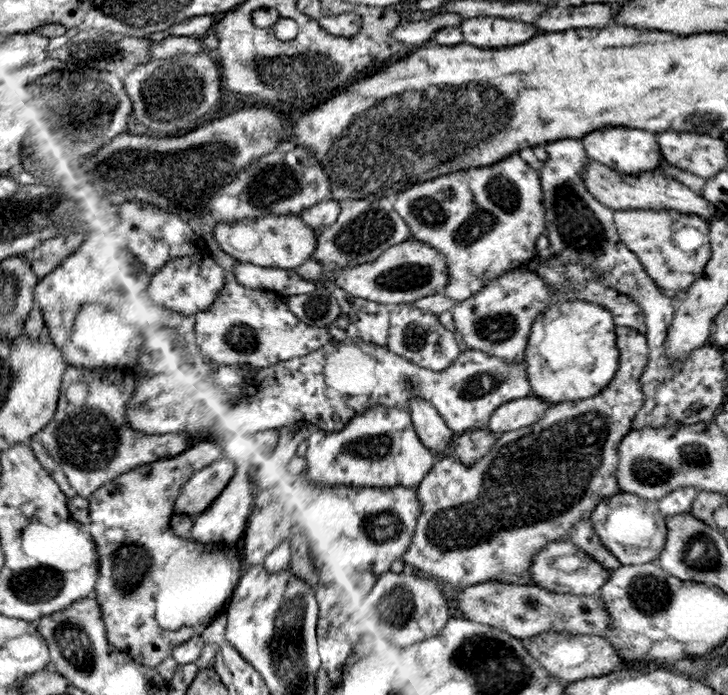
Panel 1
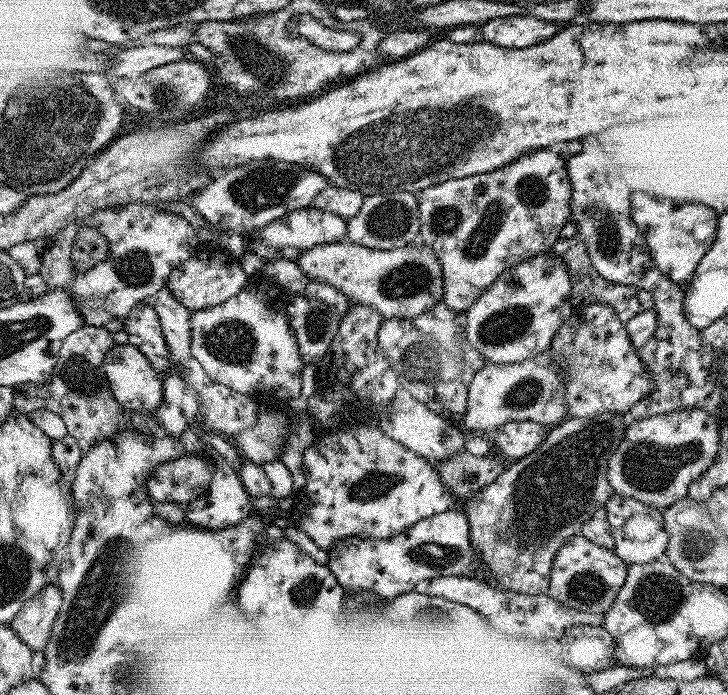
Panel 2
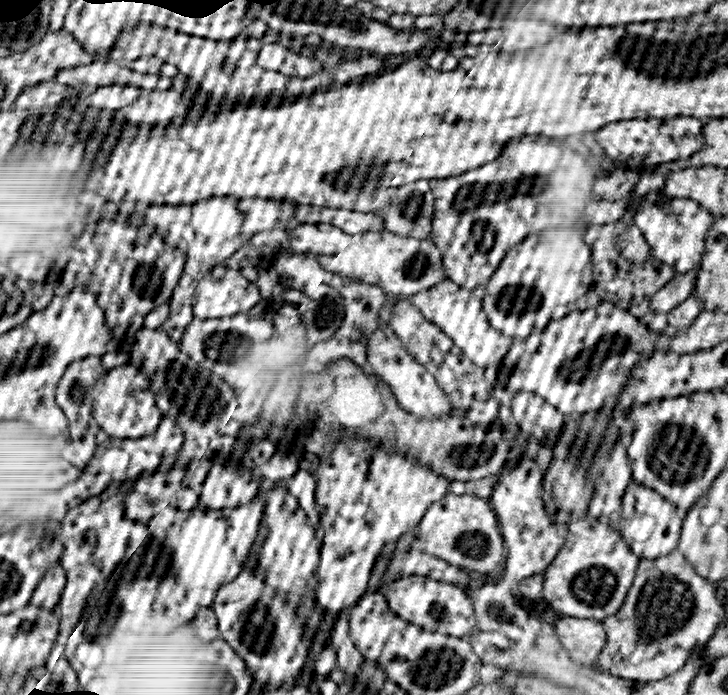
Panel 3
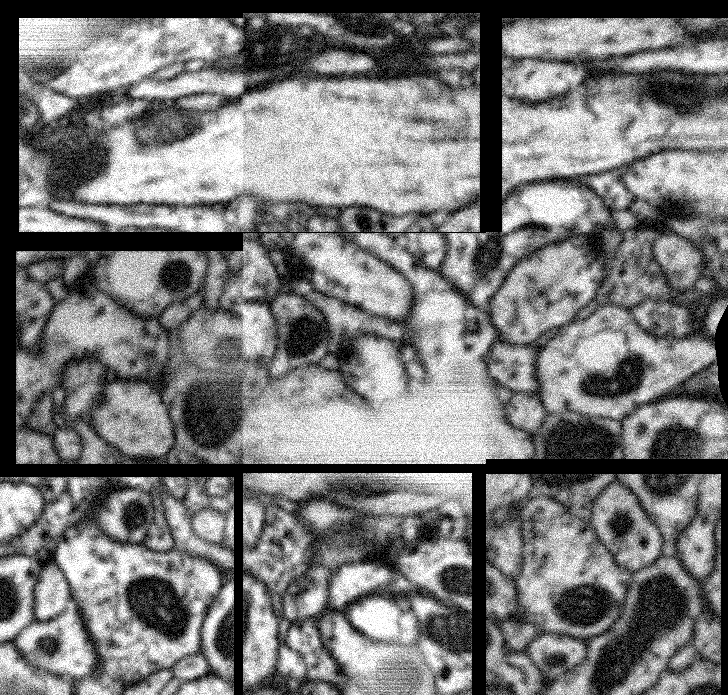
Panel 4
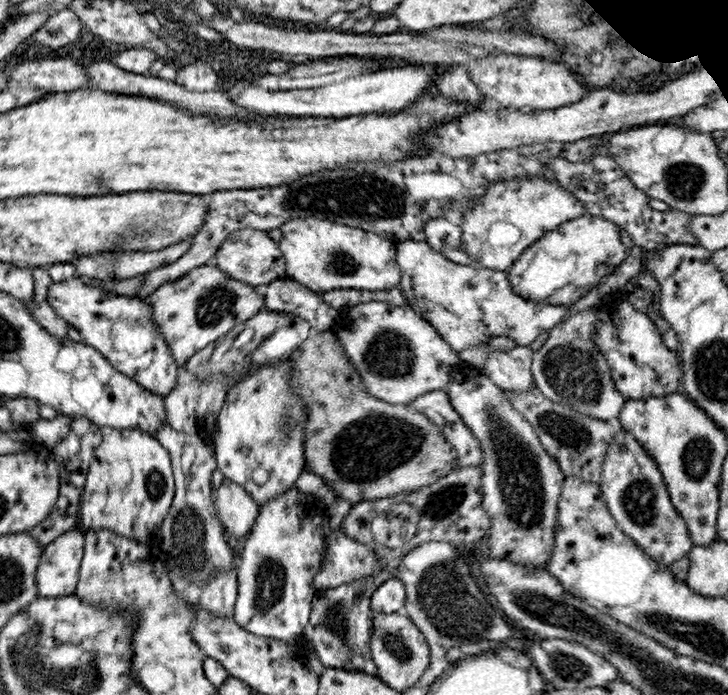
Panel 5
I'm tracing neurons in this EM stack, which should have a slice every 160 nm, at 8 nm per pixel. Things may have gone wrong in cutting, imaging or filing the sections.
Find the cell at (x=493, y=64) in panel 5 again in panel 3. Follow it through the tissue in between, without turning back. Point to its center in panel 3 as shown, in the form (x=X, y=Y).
(x=515, y=35)

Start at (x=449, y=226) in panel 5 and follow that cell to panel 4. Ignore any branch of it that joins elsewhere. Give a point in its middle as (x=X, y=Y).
(x=426, y=242)

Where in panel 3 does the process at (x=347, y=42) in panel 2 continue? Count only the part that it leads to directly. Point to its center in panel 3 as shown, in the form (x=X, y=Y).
(x=277, y=58)

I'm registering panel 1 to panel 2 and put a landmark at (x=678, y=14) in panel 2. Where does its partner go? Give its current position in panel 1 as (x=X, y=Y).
(x=657, y=28)

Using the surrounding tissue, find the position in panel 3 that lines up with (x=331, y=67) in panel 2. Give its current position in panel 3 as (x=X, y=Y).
(x=307, y=85)

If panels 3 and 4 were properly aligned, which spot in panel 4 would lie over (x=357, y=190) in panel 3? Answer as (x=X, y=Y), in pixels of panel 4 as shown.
(x=369, y=191)

